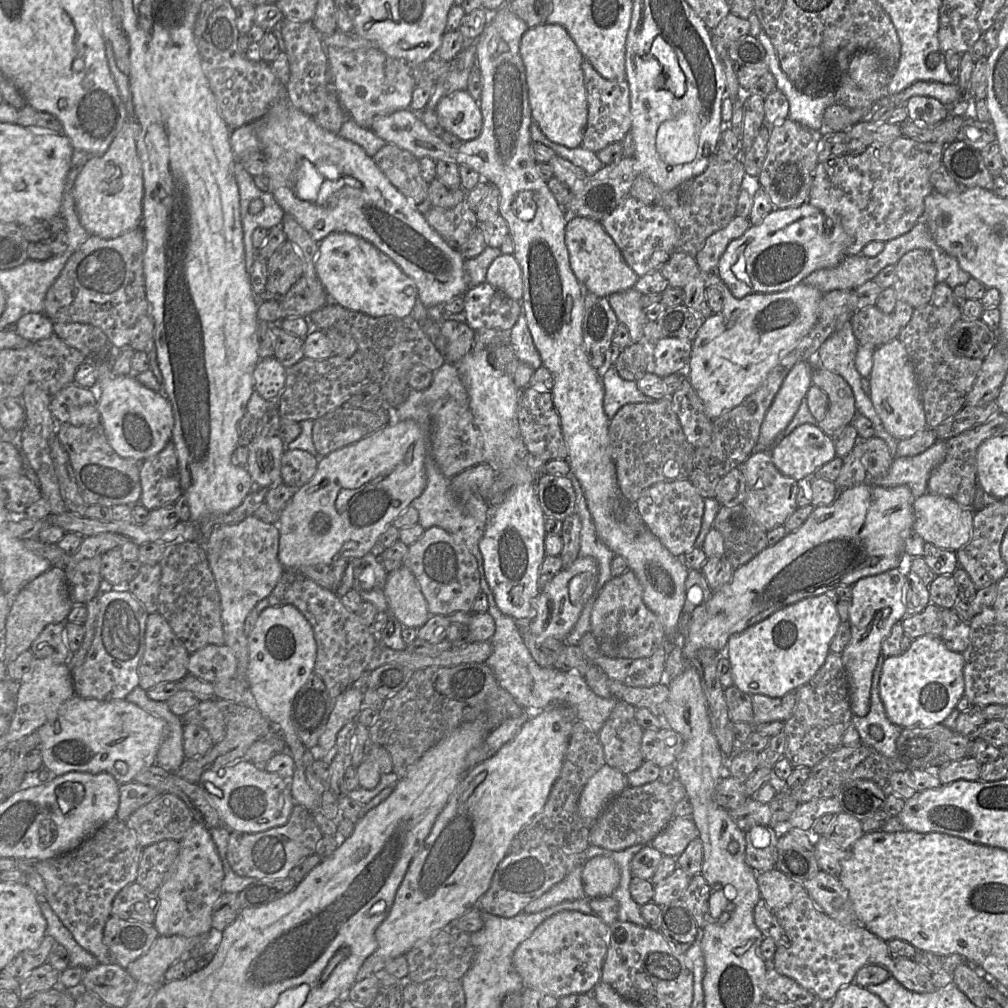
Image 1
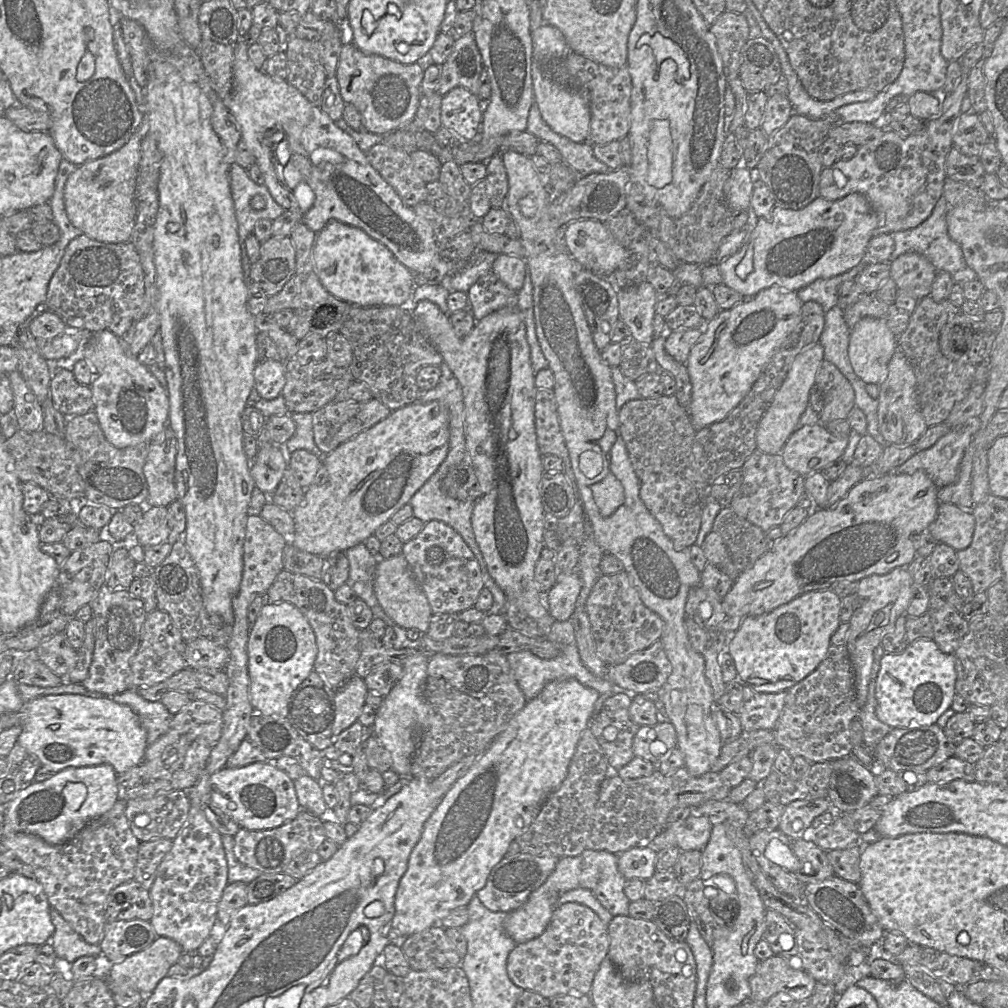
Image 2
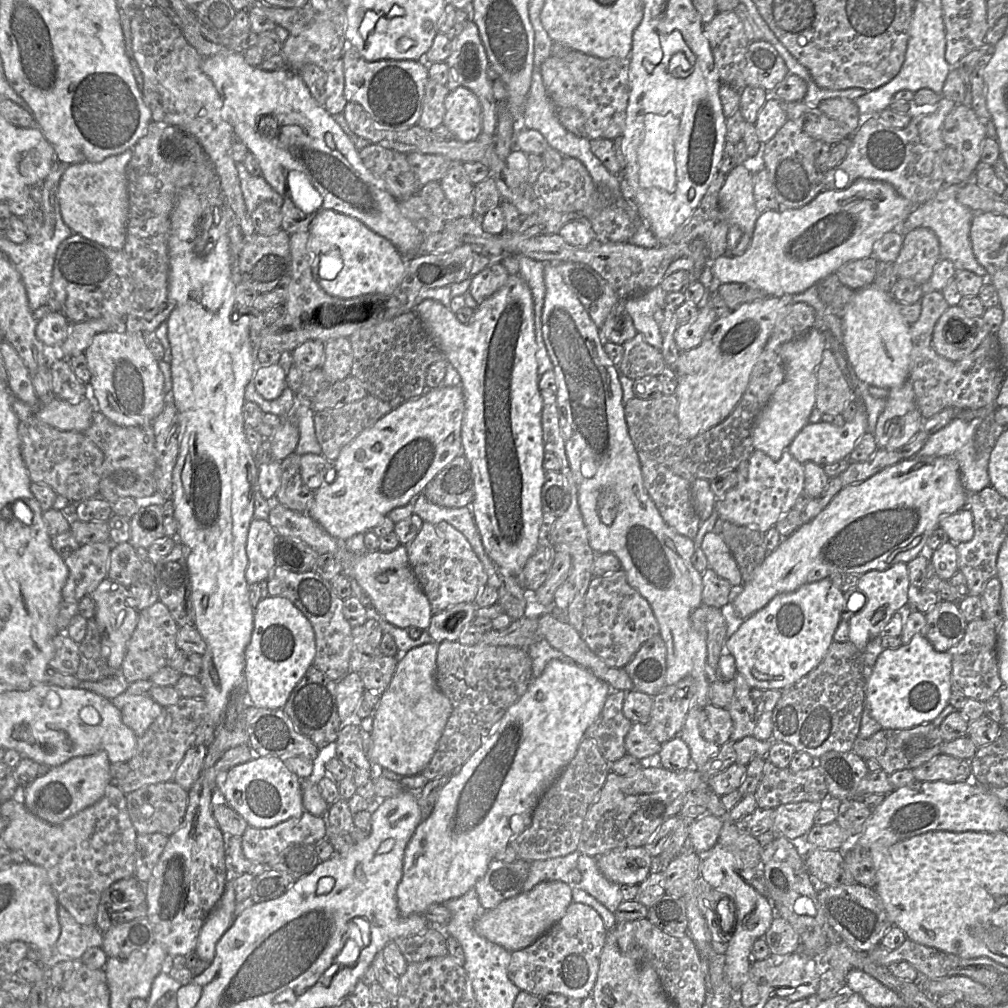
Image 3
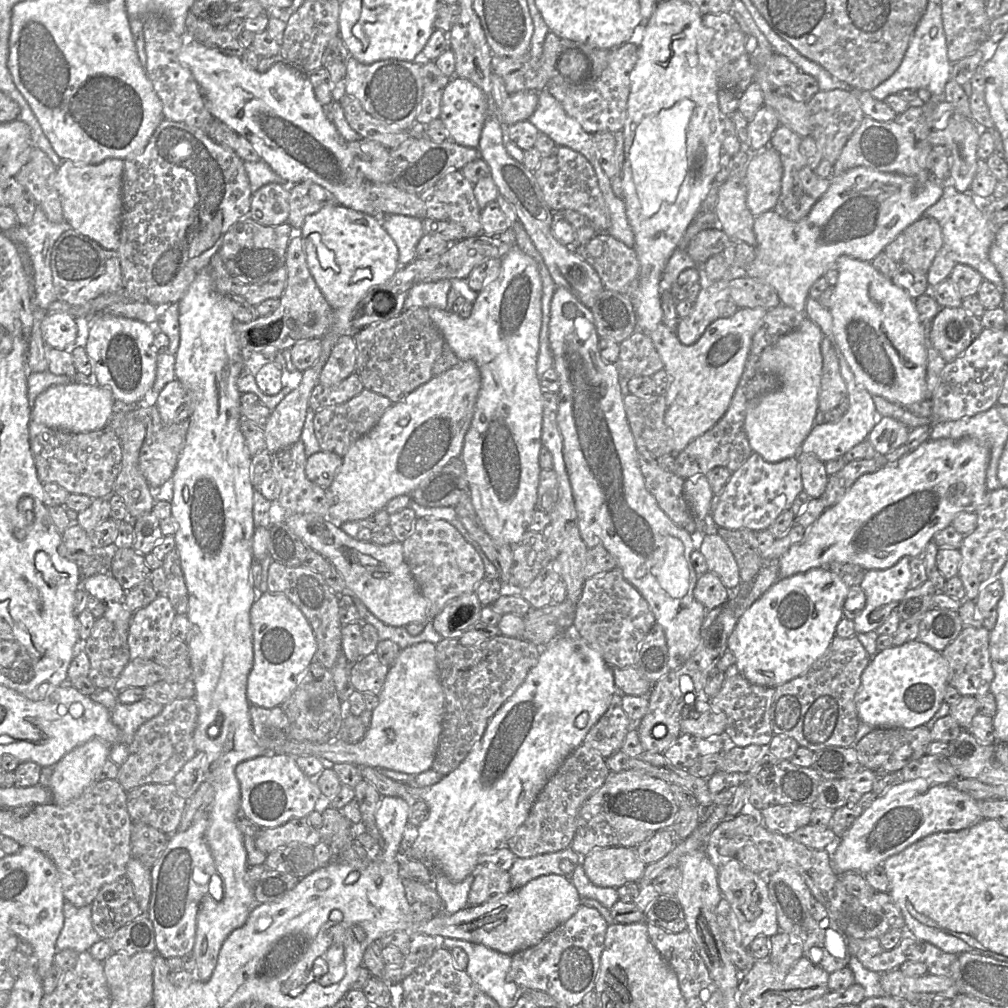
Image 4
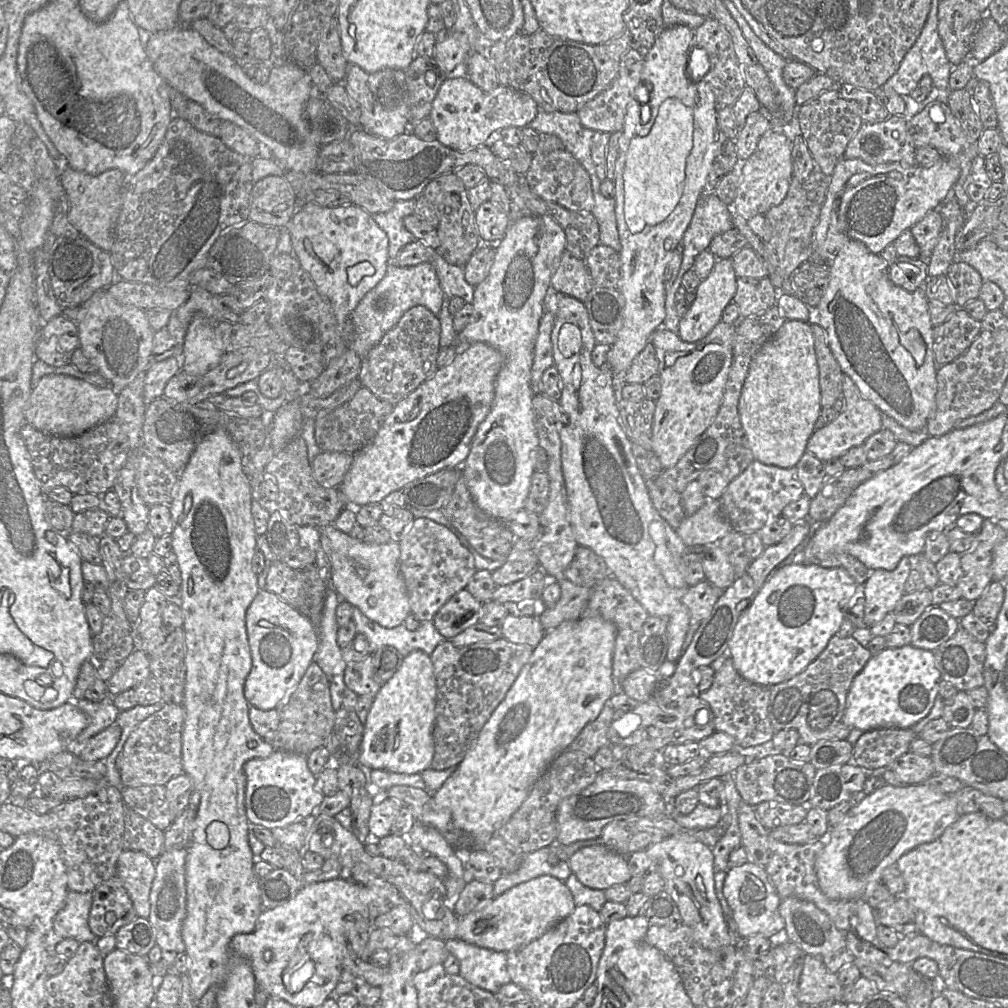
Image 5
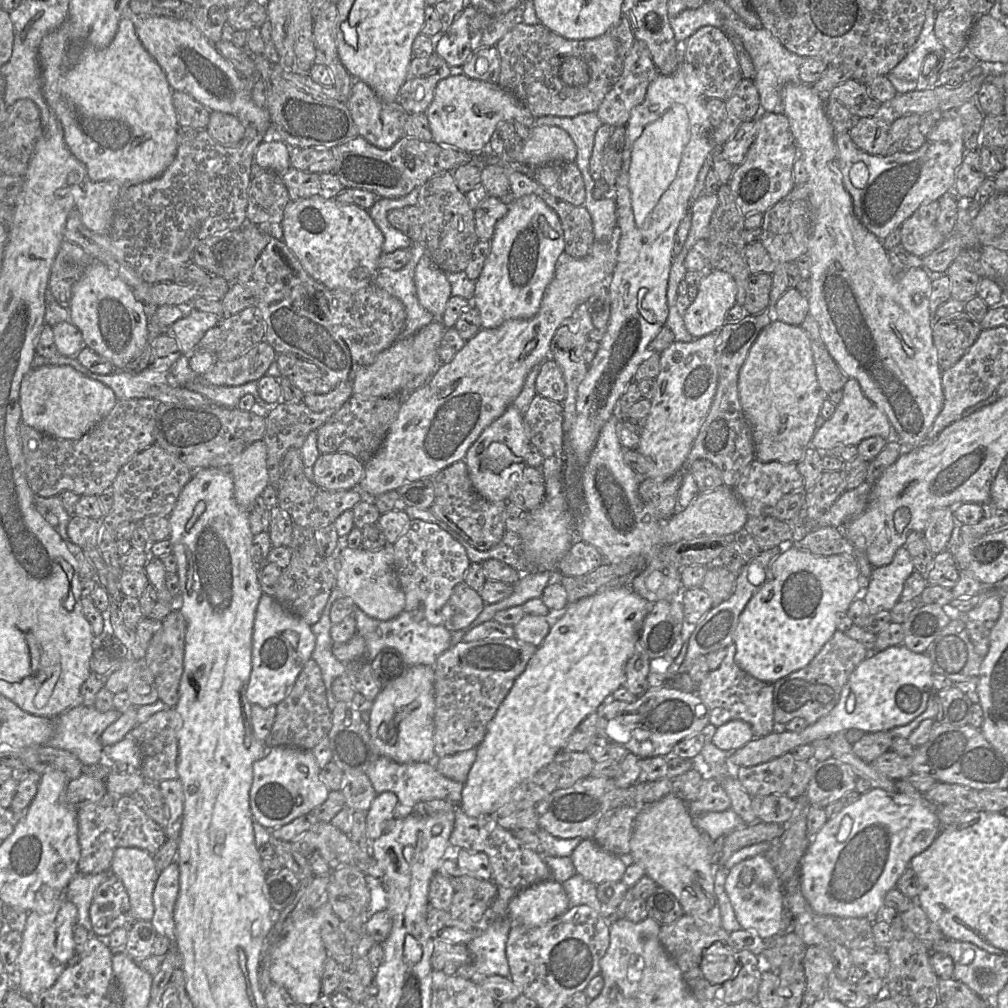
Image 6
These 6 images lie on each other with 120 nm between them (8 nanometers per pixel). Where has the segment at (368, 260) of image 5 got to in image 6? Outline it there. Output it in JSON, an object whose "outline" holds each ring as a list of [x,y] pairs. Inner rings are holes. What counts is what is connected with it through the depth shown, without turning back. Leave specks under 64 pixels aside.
{"outline":[[[315,195],[291,200],[281,225],[284,242],[314,280],[332,290],[351,292],[374,283],[384,236],[368,210]]]}

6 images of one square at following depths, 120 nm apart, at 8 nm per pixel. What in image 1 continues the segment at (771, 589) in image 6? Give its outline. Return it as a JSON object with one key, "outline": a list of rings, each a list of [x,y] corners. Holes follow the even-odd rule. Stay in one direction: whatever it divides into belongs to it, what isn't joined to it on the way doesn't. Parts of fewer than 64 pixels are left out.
{"outline":[[[825,593],[786,606],[744,631],[733,634],[724,653],[730,661],[733,683],[741,691],[782,697],[807,683],[824,664],[841,620]]]}

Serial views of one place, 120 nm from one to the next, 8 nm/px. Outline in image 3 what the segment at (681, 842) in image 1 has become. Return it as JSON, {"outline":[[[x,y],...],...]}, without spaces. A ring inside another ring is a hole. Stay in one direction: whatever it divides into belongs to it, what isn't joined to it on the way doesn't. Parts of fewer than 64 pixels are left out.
{"outline":[[[711,813],[690,821],[689,840],[696,853],[710,851],[717,843],[723,821]]]}

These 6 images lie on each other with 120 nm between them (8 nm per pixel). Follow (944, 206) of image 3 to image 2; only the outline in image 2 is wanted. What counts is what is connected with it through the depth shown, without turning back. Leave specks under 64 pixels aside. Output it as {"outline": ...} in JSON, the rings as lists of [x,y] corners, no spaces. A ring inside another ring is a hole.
{"outline":[[[941,196],[929,217],[917,227],[890,233],[894,239],[894,250],[890,261],[895,260],[904,253],[915,252],[926,257],[937,272],[948,272],[955,283],[963,284],[977,279],[976,272],[967,265],[960,245],[952,240],[948,234],[947,213],[950,208],[947,200]]]}

